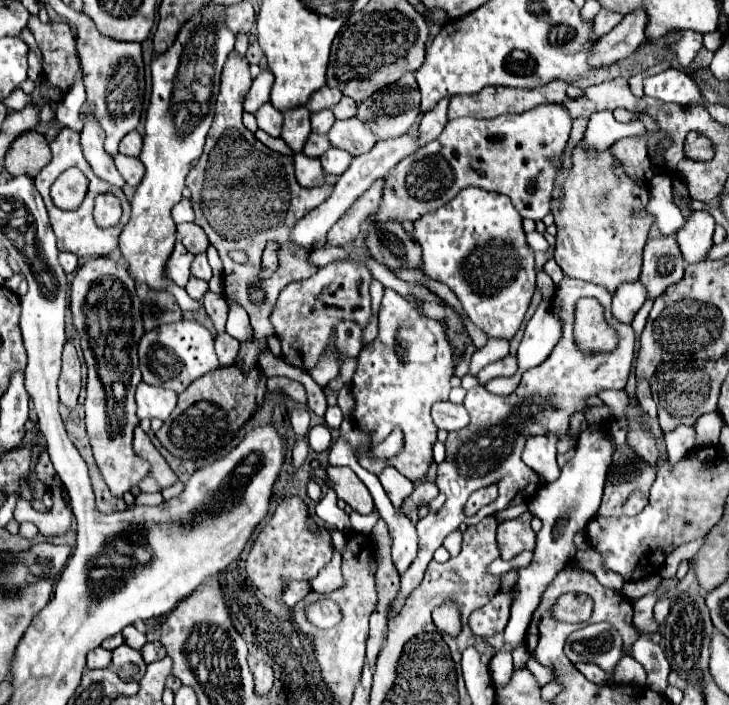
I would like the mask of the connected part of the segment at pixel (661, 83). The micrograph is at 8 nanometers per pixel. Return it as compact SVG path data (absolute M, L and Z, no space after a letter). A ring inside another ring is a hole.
M674 67L644 79L644 93L660 101L672 101L672 103L682 103L682 105L702 103L698 85L692 83L692 79L684 71L674 69Z

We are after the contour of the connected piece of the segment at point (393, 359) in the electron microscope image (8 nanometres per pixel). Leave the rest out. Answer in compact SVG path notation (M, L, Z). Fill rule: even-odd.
M392 289L384 291L380 313L378 313L378 323L380 323L378 325L378 337L372 343L368 343L362 349L362 353L358 355L358 367L356 367L356 373L352 379L352 393L356 399L356 413L354 413L356 427L372 433L372 445L378 445L380 441L384 441L398 427L404 433L404 451L398 457L394 457L390 461L382 461L382 463L372 459L370 451L366 451L366 453L358 455L358 461L364 469L368 469L370 473L376 473L376 475L384 469L384 465L394 465L402 475L406 475L410 481L416 483L416 481L426 477L426 473L434 461L432 447L438 439L438 427L434 425L434 421L430 417L430 409L436 401L448 399L450 377L454 371L452 351L450 351L450 345L448 345L448 339L446 339L446 333L444 333L444 327L440 325L440 321L434 321L434 319L420 315L420 311L412 303L408 303L402 295L398 295ZM402 329L412 329L412 359L406 359L400 351L398 337L400 337Z

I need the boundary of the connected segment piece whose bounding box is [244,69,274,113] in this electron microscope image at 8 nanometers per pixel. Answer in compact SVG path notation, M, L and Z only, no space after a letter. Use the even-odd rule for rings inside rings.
M270 69L262 71L262 73L254 79L252 89L250 89L250 93L246 95L244 111L248 111L248 113L256 113L256 111L270 99L272 83L274 83L274 75L272 75L272 71L270 71Z

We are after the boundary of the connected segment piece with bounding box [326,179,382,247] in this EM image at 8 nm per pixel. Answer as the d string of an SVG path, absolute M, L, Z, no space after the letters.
M378 179L328 231L326 245L328 247L346 247L360 235L360 223L376 211L382 199L382 179Z

